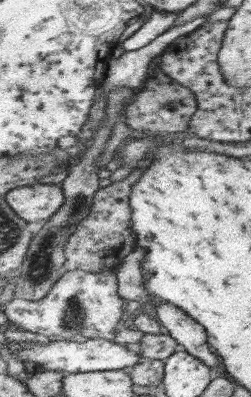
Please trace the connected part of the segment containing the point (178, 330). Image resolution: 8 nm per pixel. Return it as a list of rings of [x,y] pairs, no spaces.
[[[162,301],[155,306],[157,319],[168,330],[182,349],[192,353],[209,367],[217,367],[221,361],[215,355],[209,343],[209,336],[204,325],[201,325],[183,309],[172,303]]]

